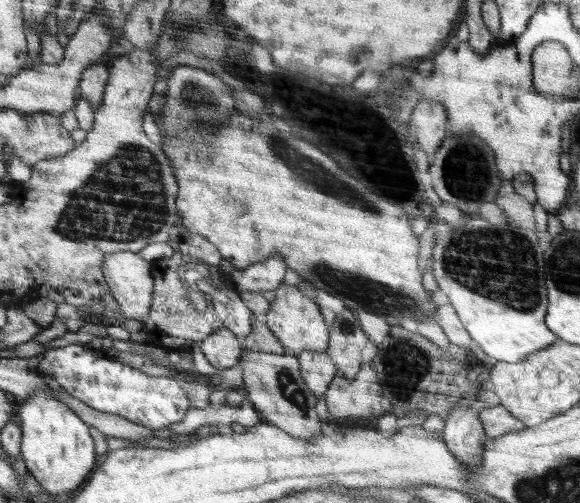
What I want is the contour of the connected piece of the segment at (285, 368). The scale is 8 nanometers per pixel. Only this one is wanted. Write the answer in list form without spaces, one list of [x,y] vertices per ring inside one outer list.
[[[252,351],[241,365],[245,384],[241,391],[266,422],[273,423],[299,440],[311,440],[322,433],[322,423],[315,411],[316,399],[300,374],[296,356]]]

